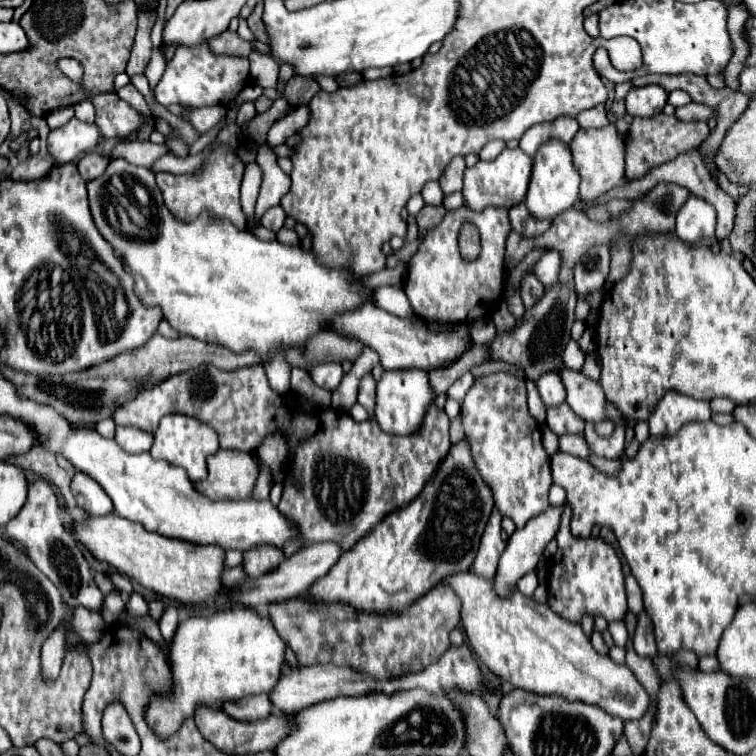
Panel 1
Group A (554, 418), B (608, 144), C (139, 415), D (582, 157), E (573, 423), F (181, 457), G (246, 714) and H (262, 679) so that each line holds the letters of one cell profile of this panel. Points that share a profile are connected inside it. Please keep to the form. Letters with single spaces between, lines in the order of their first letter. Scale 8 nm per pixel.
A E
B D
C
F
G
H

